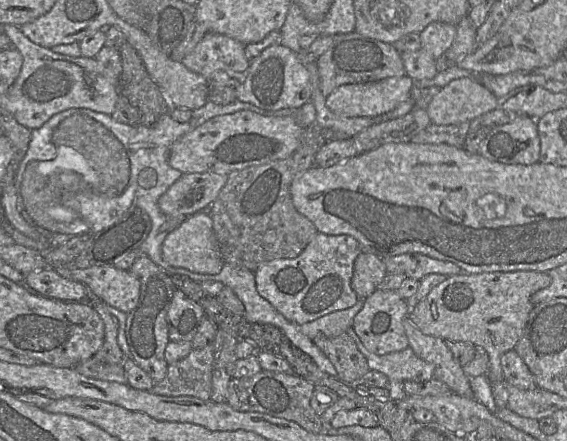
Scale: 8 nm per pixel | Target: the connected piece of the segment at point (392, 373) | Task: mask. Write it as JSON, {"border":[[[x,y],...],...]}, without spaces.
{"border":[[[349,327],[346,333],[366,358],[370,370],[386,375],[391,385],[401,385],[409,380],[425,382],[435,379],[434,366],[419,358],[409,346],[402,351],[377,355],[363,345],[353,327]]]}

